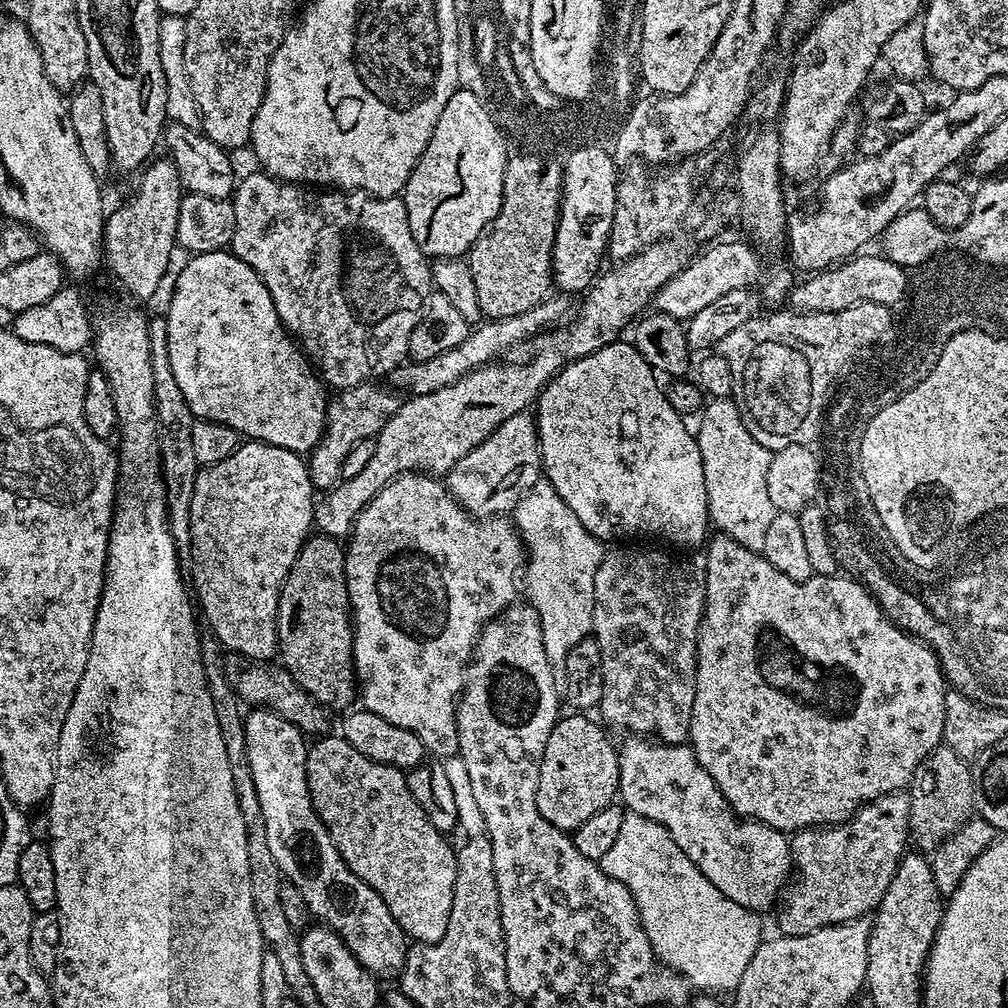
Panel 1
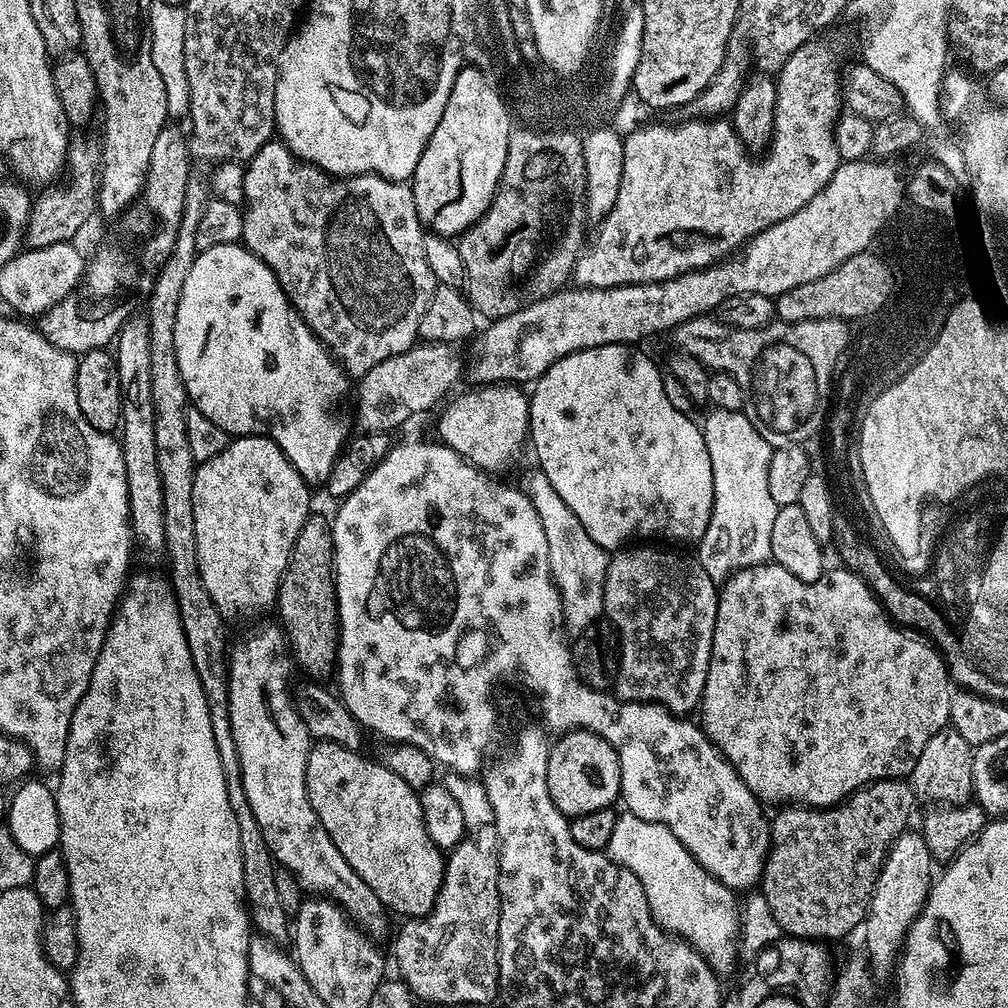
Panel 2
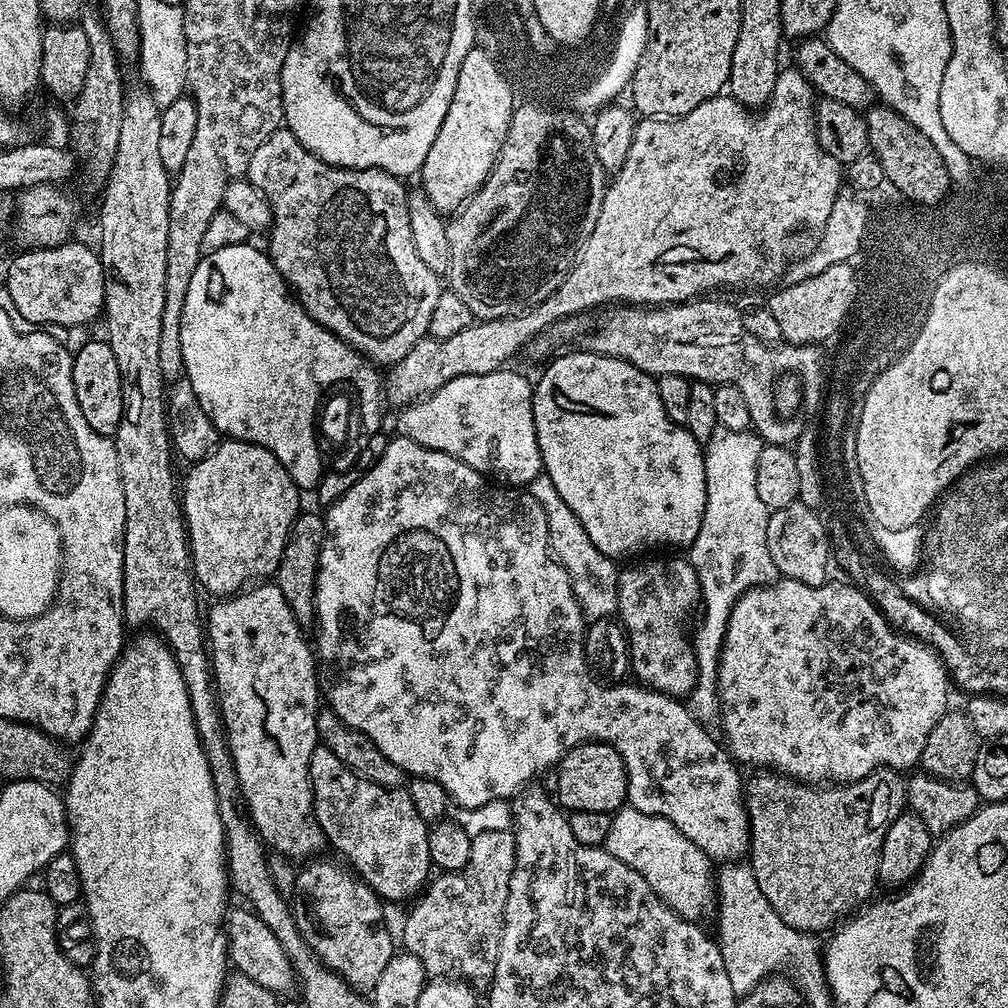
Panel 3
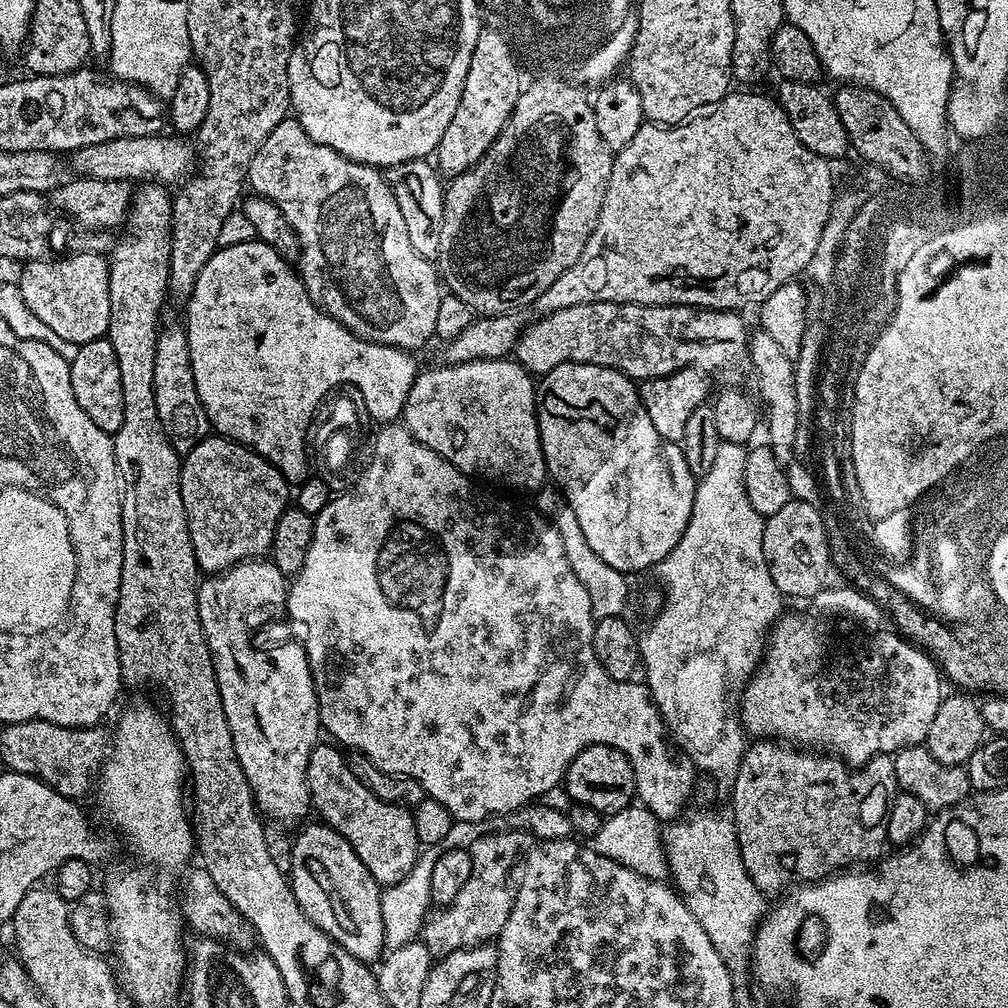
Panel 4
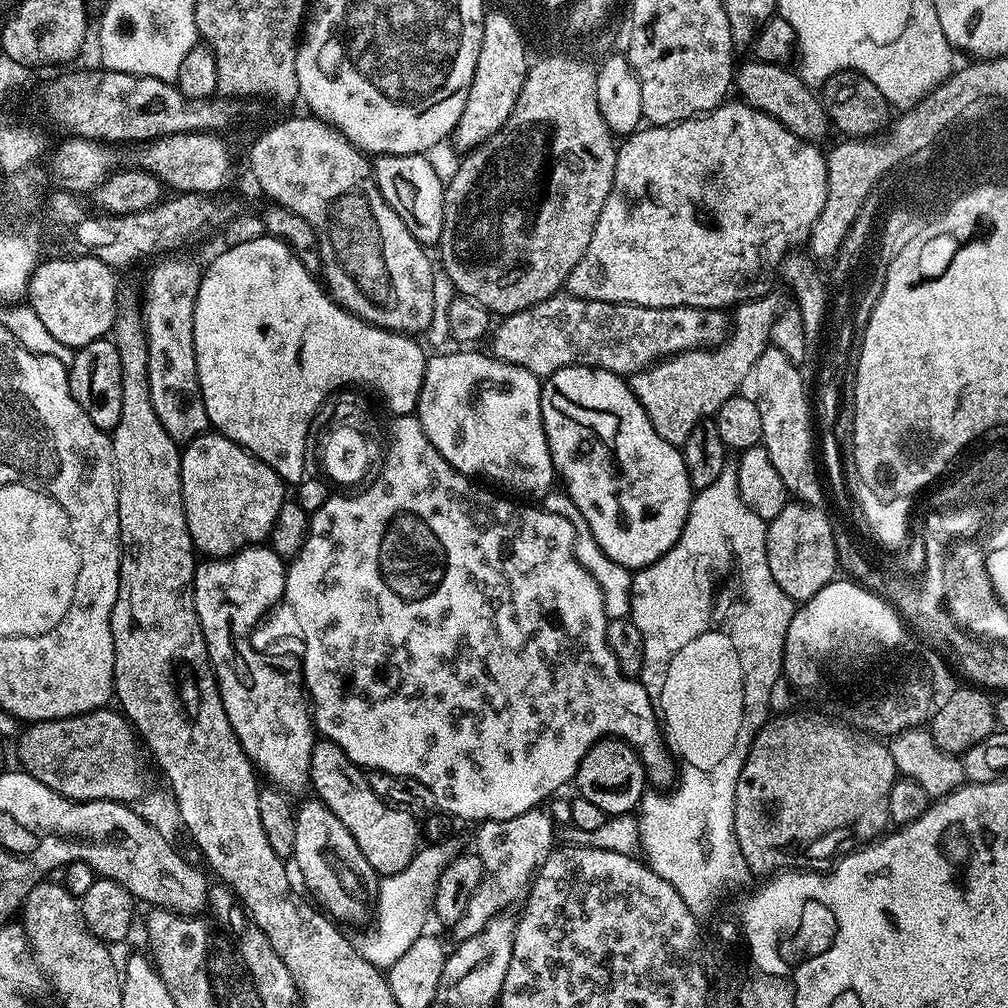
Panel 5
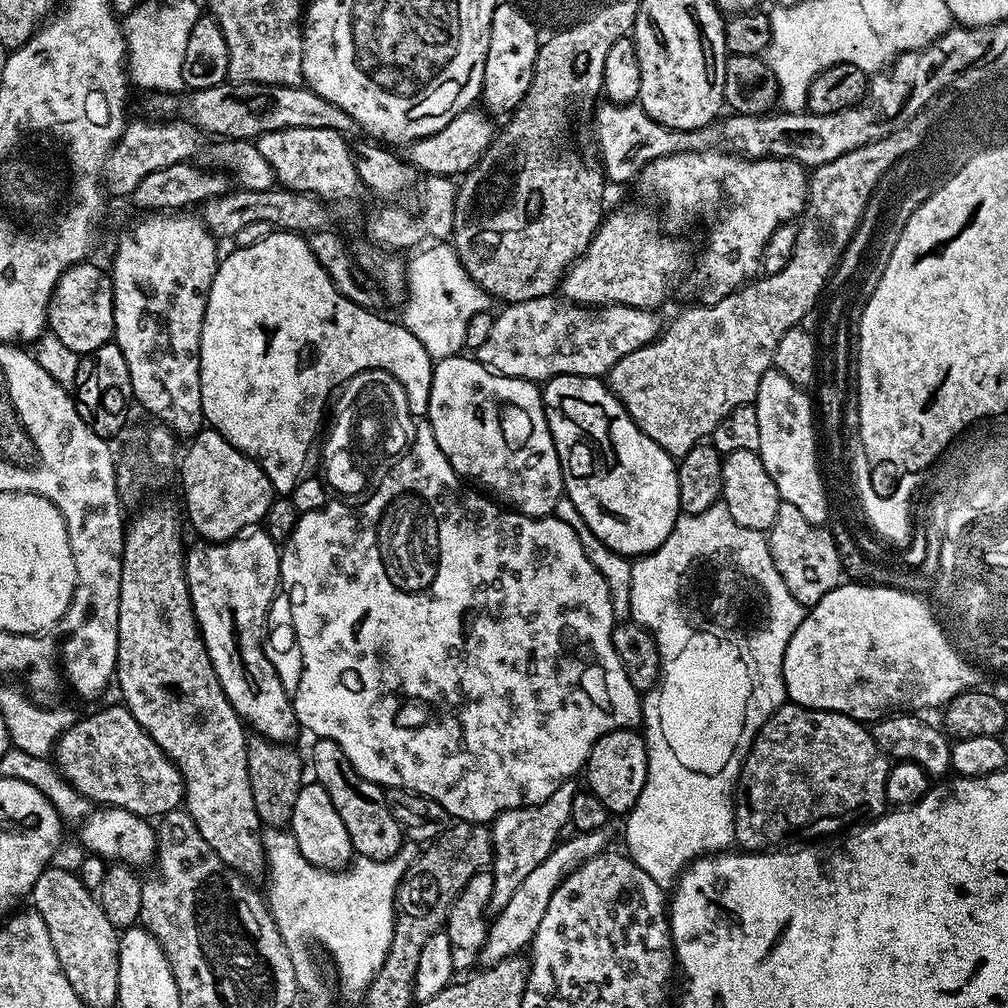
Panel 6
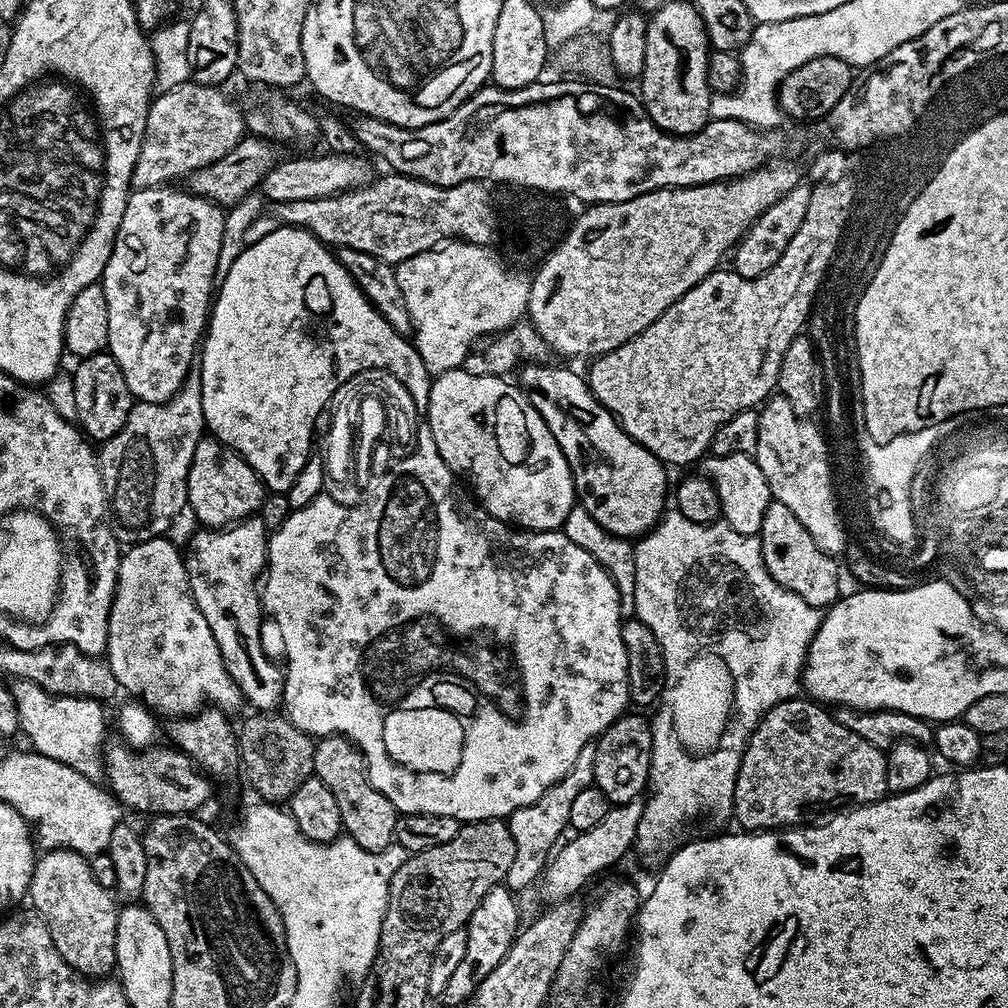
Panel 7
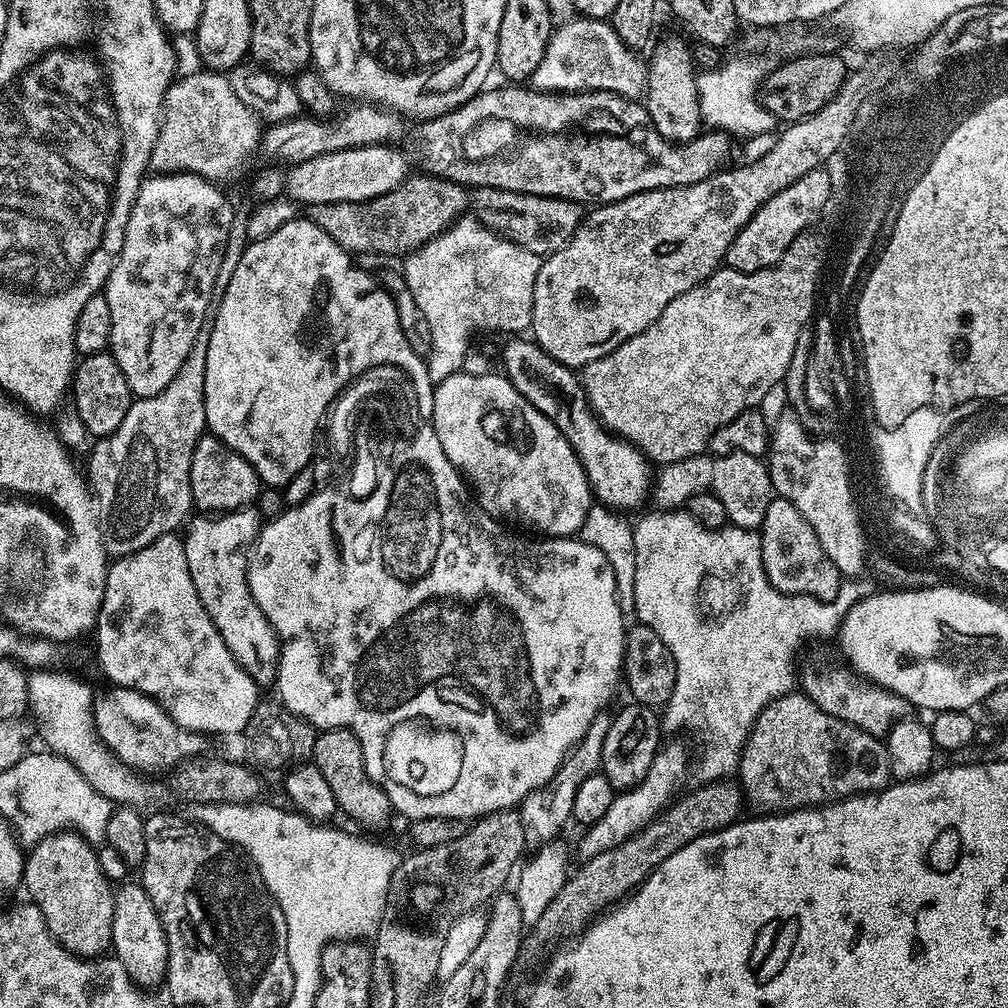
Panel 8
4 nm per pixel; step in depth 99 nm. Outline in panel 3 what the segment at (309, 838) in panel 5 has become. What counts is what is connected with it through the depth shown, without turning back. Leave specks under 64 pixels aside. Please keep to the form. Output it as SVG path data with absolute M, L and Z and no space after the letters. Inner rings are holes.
M324 858L305 863L308 865L296 873L292 916L312 953L331 972L337 972L357 992L371 993L382 970L386 970L386 962L390 962L394 954L392 936L380 909L381 897L347 867L339 868L320 859Z

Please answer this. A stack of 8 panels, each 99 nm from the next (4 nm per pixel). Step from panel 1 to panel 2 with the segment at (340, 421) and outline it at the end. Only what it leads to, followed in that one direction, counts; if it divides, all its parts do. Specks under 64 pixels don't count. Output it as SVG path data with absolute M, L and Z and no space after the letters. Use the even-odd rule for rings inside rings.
M420 342L402 354L394 354L394 358L386 358L386 362L378 362L374 370L359 377L357 384L360 385L354 388L354 396L356 392L360 399L356 404L357 429L360 432L392 434L411 416L420 416L436 403L439 405L449 395L447 392L459 382L460 376L462 380L465 375L466 360L460 357L460 350L451 344Z

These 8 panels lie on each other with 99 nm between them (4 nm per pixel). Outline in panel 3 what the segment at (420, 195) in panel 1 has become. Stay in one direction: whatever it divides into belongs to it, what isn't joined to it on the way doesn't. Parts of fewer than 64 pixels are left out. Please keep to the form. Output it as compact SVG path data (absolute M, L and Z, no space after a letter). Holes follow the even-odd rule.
M474 46L462 58L450 110L446 110L438 138L434 138L434 146L430 146L430 154L426 154L426 162L418 173L418 180L424 183L424 196L430 198L441 214L459 210L486 182L510 126L512 106L508 90L511 86L509 77L500 71L484 48Z

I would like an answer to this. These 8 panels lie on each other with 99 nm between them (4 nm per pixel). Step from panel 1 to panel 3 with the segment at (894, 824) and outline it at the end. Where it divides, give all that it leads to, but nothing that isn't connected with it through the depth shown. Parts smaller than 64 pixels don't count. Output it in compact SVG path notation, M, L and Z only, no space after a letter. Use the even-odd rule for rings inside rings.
M877 768L866 778L835 786L806 784L771 770L760 770L755 774L757 776L749 780L747 777L743 785L752 856L750 867L754 878L758 878L766 902L774 906L778 918L782 918L786 926L809 934L827 933L841 918L855 913L873 899L872 891L878 888L886 830L890 830L890 822L894 822L906 808L905 781L899 771L891 768Z

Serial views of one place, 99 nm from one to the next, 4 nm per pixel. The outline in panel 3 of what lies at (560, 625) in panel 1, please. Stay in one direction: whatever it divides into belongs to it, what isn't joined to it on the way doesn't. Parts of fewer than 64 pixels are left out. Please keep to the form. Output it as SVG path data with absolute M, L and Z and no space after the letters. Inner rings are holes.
M546 474L535 476L526 485L526 491L539 502L546 514L548 527L548 543L552 545L552 555L564 567L570 578L570 586L574 590L574 598L578 606L584 611L589 621L603 620L616 612L616 582L618 579L617 561L611 556L602 554L594 542L590 542L590 534L578 522L578 514L566 506L562 494L554 487L554 482Z

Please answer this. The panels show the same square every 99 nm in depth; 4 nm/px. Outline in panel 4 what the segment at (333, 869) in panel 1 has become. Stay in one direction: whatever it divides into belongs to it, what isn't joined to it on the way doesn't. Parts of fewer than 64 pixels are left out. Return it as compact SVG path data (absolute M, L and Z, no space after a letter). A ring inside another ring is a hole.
M257 558L236 564L227 572L201 579L196 593L198 614L204 637L208 639L208 649L212 655L218 690L222 706L226 710L226 722L234 738L238 762L250 782L257 809L269 821L279 822L284 826L288 826L291 820L303 821L303 816L310 812L312 796L308 792L306 766L310 754L316 749L322 736L316 687L312 684L312 671L308 665L308 656L304 653L303 643L280 644L277 648L266 649L265 652L252 645L252 631L259 624L264 624L267 620L274 619L279 612L285 611L289 587L289 581L282 574L282 570L278 570L278 566L274 566L271 559Z

